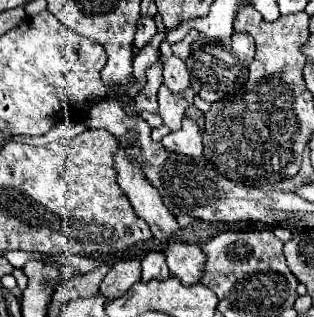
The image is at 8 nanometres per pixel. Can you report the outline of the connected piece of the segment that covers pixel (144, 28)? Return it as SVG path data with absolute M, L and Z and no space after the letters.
M140 17L138 25L136 25L136 37L134 37L134 47L142 49L146 43L152 41L152 37L156 35L156 25L152 17Z

